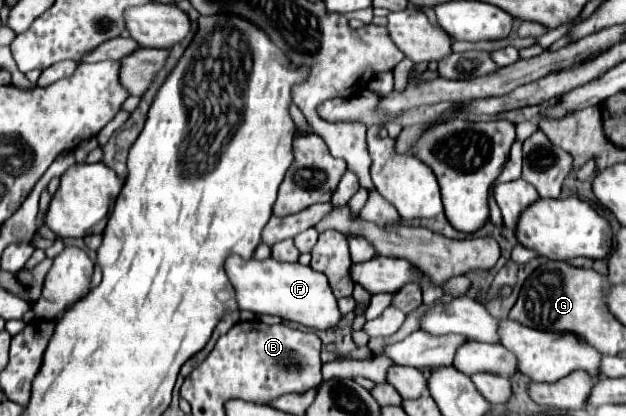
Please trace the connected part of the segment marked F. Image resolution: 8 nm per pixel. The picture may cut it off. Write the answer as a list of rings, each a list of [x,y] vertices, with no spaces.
[[[232,255],[228,257],[224,269],[236,291],[240,309],[256,315],[278,315],[284,321],[294,321],[314,329],[330,329],[342,317],[324,273],[312,271],[312,267],[304,267],[300,263],[282,263],[272,257],[262,261],[252,257],[244,261],[242,257]]]

